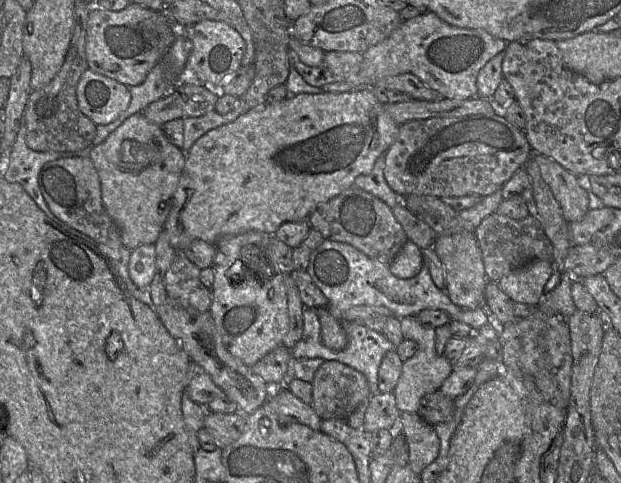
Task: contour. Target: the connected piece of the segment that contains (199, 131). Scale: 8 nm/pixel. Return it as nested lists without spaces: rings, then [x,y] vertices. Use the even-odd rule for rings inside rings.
[[[244,95],[239,97],[235,110],[226,114],[219,114],[215,110],[200,117],[184,118],[184,142],[182,150],[186,153],[202,135],[219,126],[237,119],[242,113],[250,109],[245,102]]]

